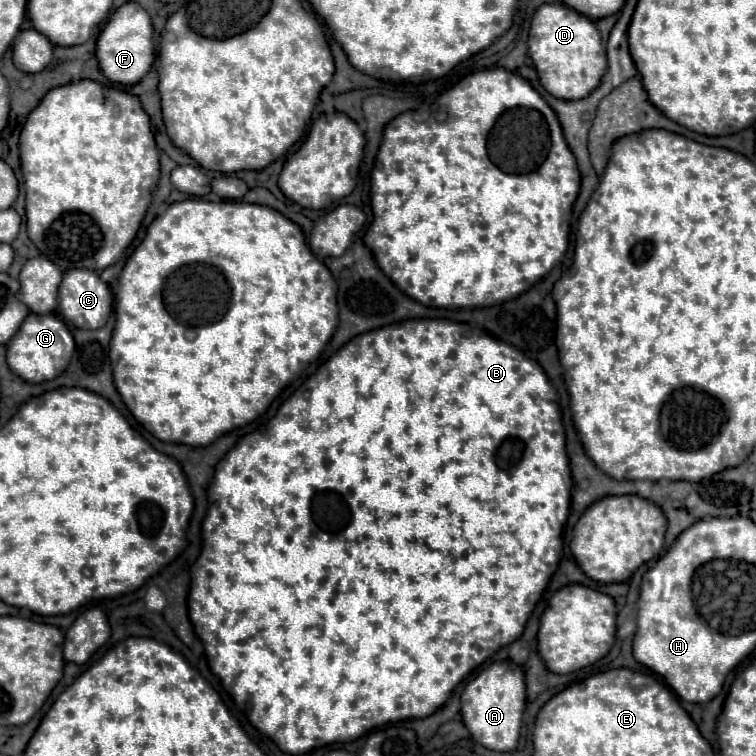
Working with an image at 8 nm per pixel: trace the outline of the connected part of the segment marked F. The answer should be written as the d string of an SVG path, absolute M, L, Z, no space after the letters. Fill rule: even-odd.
M126 2L120 6L108 20L108 24L102 28L98 42L96 42L96 58L100 64L102 74L118 84L124 86L134 86L138 84L150 70L154 62L154 44L152 44L152 20L148 12L136 4L136 2Z

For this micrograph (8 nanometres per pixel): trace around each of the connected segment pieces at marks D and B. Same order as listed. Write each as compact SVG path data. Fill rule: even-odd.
M542 4L530 26L528 56L532 58L542 86L560 100L582 100L606 72L606 50L594 22L564 4Z
M404 320L404 322L370 330L366 334L352 338L346 346L342 346L336 354L322 363L317 372L306 379L298 392L292 394L292 398L283 402L278 414L270 419L262 430L264 432L252 432L243 436L238 446L234 446L218 462L214 482L208 490L210 508L206 514L208 518L202 524L204 548L192 566L188 616L194 626L194 632L204 644L210 670L220 678L226 692L232 694L232 698L240 706L250 706L246 712L250 724L258 728L262 734L266 734L268 738L272 738L282 752L290 752L290 754L306 754L314 748L322 748L322 746L336 744L336 742L352 742L378 726L397 723L408 718L426 718L434 714L448 700L450 692L458 686L458 682L464 676L468 676L476 666L488 660L498 648L522 636L524 626L536 602L540 600L550 576L556 572L558 562L560 562L560 552L563 547L562 528L566 526L570 514L572 476L569 459L566 456L566 446L564 446L564 426L562 426L560 412L558 412L556 390L550 384L548 376L544 374L542 366L538 362L532 362L530 358L524 358L524 354L520 354L520 350L516 350L514 346L508 346L506 342L500 342L492 338L490 334L484 334L480 328L472 328L468 324L450 322L450 320Z

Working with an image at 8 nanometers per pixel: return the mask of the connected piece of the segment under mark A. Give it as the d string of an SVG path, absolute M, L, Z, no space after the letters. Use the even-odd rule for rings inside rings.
M492 662L464 688L460 702L462 720L478 744L496 752L510 752L516 748L526 704L526 684L520 666L514 670L510 662Z

